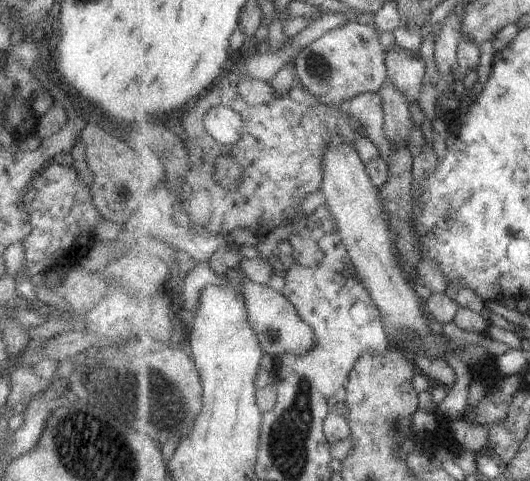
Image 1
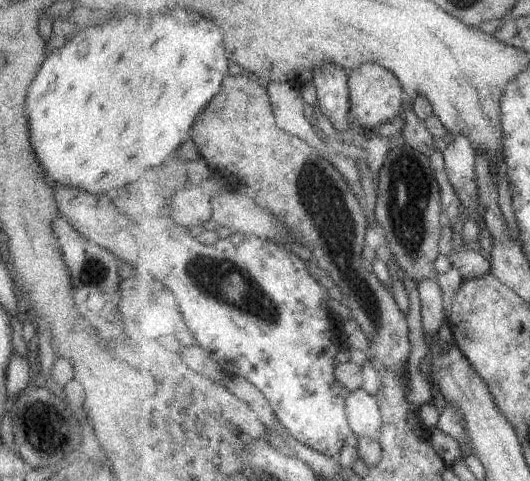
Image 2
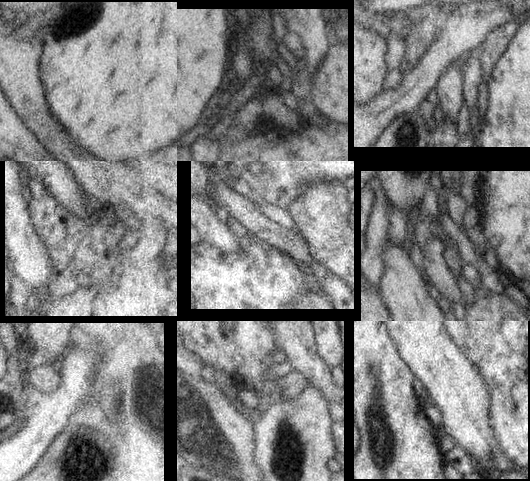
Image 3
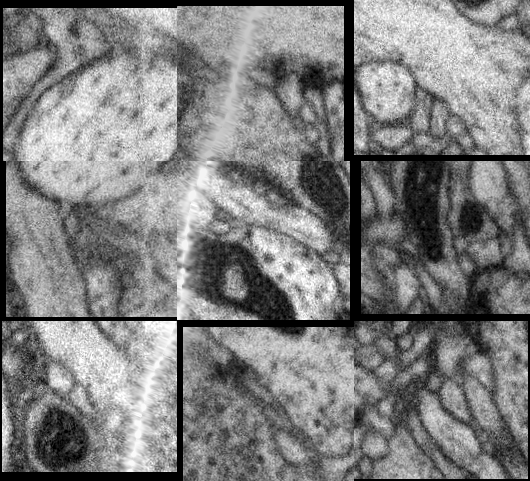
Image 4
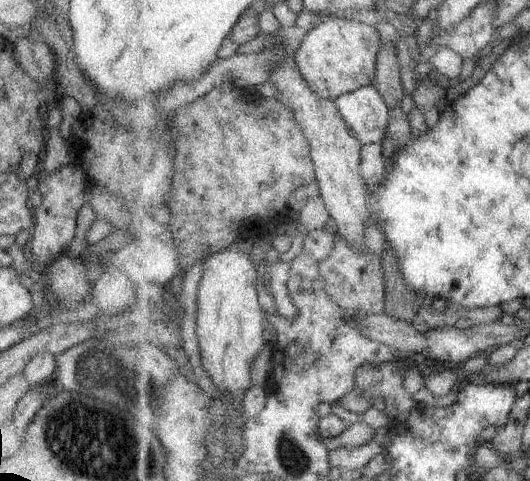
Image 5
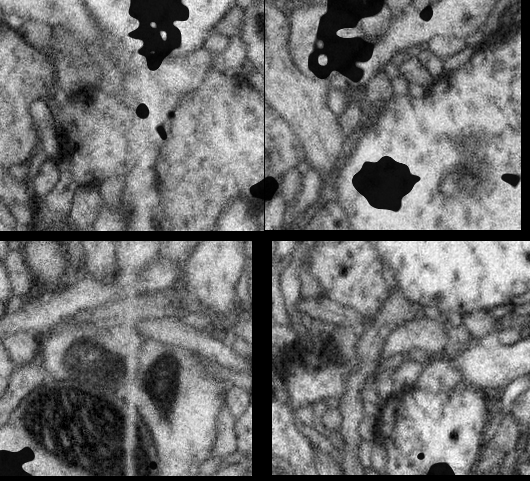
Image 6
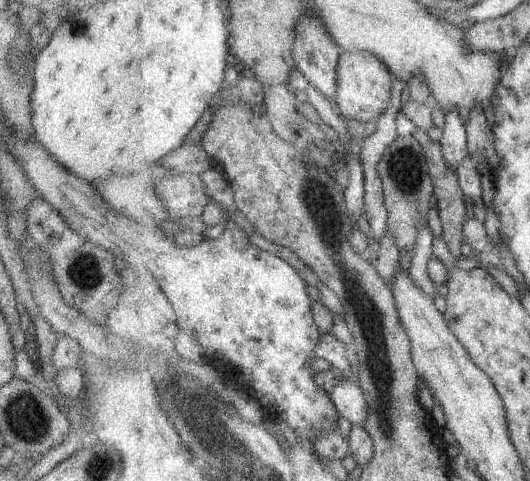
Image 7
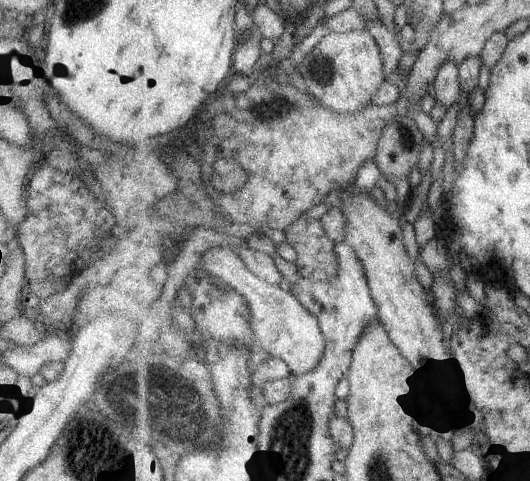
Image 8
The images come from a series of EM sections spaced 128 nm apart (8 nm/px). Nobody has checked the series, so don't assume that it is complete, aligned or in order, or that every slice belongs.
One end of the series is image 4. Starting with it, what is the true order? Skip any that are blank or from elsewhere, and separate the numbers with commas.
4, 2, 7, 3, 8, 1, 5, 6

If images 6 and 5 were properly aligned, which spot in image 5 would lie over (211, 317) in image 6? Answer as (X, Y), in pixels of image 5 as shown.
(224, 323)

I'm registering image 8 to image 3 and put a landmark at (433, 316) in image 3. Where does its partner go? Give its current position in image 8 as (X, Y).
(426, 306)

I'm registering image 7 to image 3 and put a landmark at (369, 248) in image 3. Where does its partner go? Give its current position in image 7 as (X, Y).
(362, 238)

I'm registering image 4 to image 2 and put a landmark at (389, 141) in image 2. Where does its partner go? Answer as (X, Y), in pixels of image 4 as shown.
(392, 129)

